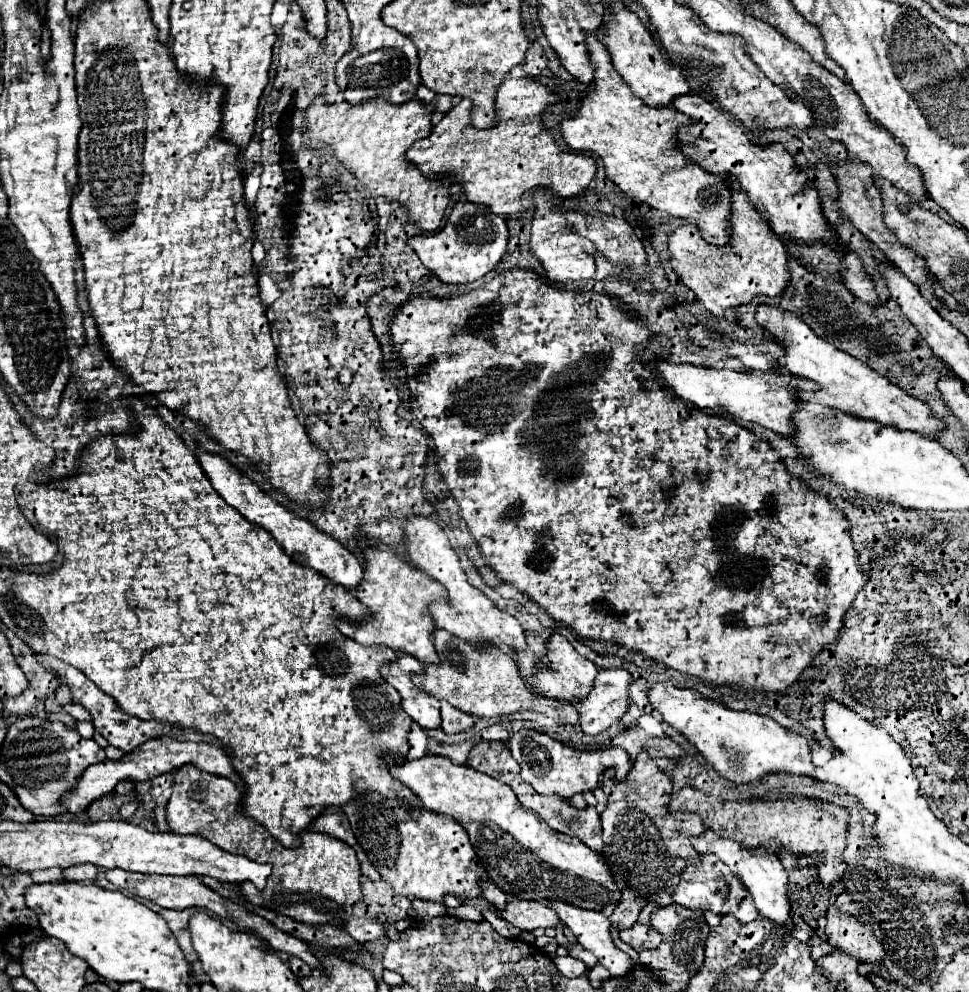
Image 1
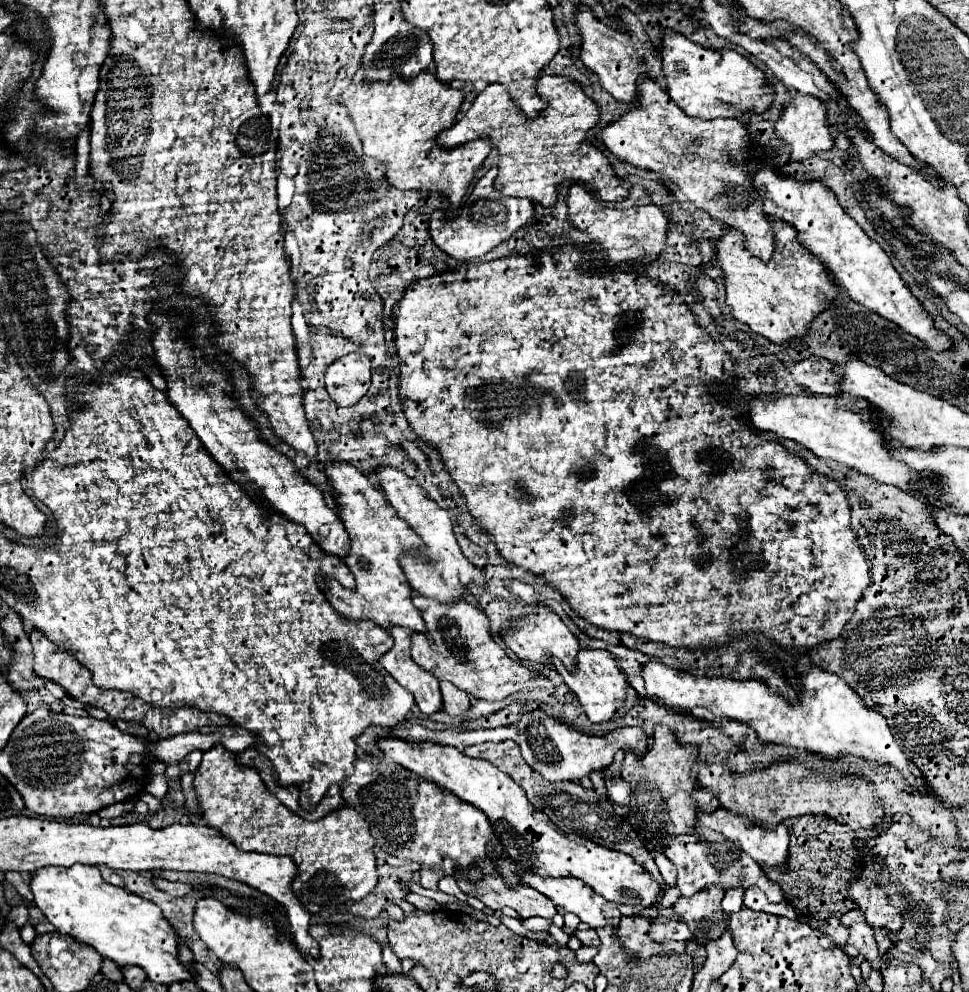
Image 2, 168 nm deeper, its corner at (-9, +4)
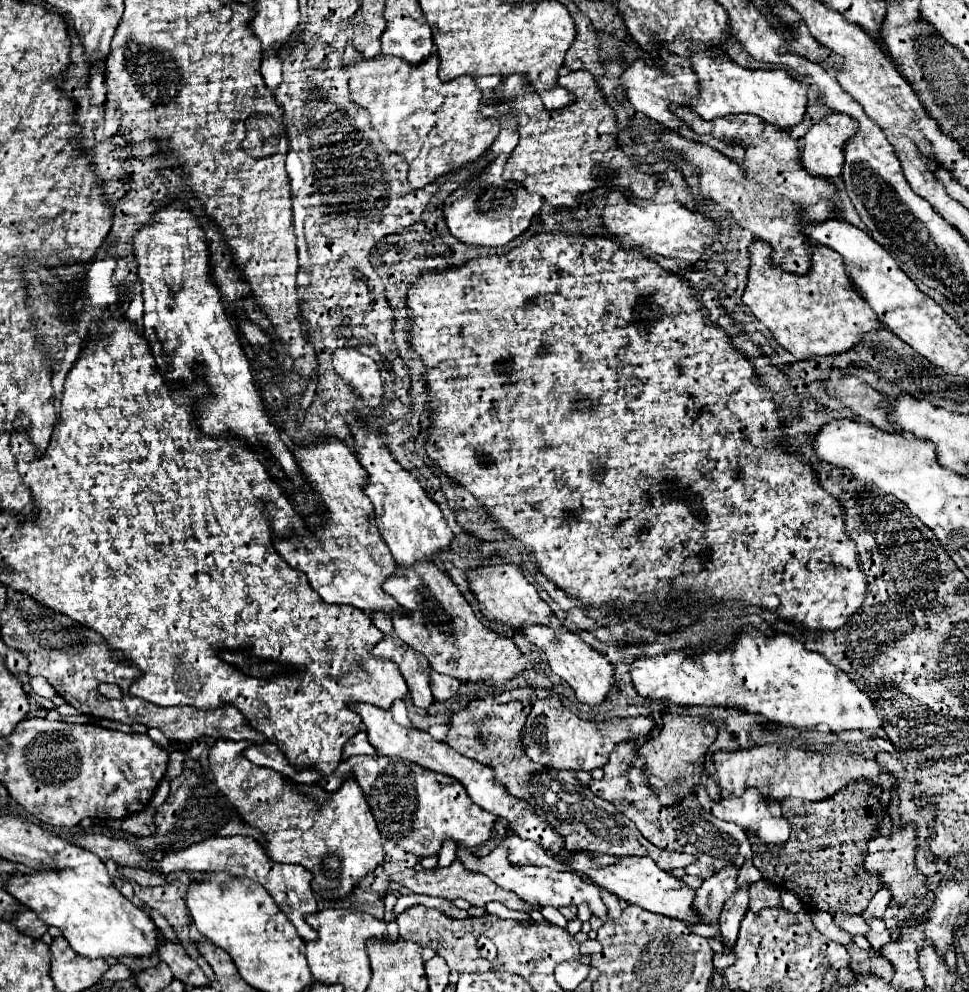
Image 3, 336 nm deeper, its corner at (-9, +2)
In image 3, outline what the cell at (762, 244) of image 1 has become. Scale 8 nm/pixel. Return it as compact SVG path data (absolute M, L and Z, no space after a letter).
M755 241L749 247L749 253L751 253L751 273L749 273L747 289L743 295L743 303L751 309L751 313L761 323L765 323L771 329L771 335L799 361L821 359L821 357L845 353L845 351L853 349L855 345L859 345L865 333L885 329L885 325L877 319L873 309L857 293L847 271L843 269L845 267L843 257L837 251L823 247L823 245L815 245L811 271L807 275L791 275L791 273L779 269L771 259L771 247L765 245L763 241Z

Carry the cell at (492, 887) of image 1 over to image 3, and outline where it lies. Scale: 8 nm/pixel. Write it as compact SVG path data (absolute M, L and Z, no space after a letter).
M507 835L501 839L501 845L511 849L511 861L517 865L535 865L535 867L553 867L557 871L574 871L564 863L559 863L545 855L545 849L539 843L533 843L529 839L519 839L517 835Z

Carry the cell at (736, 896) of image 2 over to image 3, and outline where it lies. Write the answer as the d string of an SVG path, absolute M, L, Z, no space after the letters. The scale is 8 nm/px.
M747 859L739 871L739 879L737 879L737 885L743 885L743 881L757 881L761 879L761 873L757 871L757 867L753 865L751 859Z

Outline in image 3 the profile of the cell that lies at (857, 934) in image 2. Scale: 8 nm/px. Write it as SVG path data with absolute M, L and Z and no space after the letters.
M871 917L871 919L867 919L867 923L869 923L869 927L871 927L871 931L867 933L867 939L869 939L871 947L873 947L875 951L879 951L885 943L891 941L889 929L885 927L885 921L883 921L881 917Z

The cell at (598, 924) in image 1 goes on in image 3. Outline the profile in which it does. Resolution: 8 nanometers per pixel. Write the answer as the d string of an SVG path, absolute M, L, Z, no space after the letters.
M463 847L457 849L457 859L463 863L463 867L467 871L487 875L493 883L497 883L499 887L503 887L507 891L513 891L517 897L521 897L523 901L527 901L531 905L541 905L541 907L551 905L551 907L559 909L559 907L567 907L567 905L587 903L591 907L593 915L597 915L601 919L609 919L607 907L603 905L603 901L599 897L597 885L585 883L577 873L559 873L559 871L553 871L549 867L519 867L519 865L513 865L507 857L509 857L507 847L495 847L485 857L475 857L469 849L463 849Z

